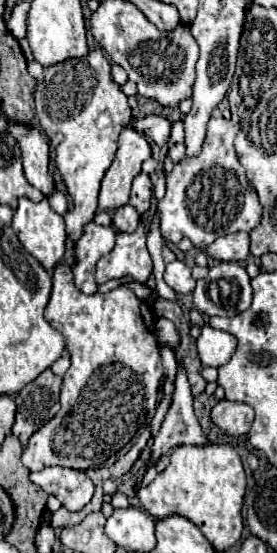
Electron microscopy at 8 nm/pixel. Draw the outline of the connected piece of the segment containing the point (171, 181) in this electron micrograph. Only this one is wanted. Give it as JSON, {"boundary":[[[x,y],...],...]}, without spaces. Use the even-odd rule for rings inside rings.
{"boundary":[[[225,117],[221,119],[209,119],[207,123],[207,139],[203,143],[203,151],[201,155],[193,157],[193,159],[183,159],[179,161],[173,171],[167,177],[167,193],[165,197],[157,203],[159,207],[159,217],[161,217],[161,233],[163,239],[167,243],[179,243],[183,237],[191,239],[195,249],[205,251],[209,243],[213,243],[219,235],[227,235],[227,233],[235,233],[235,231],[251,231],[259,225],[261,219],[261,203],[257,199],[255,189],[251,187],[251,183],[245,177],[245,169],[237,159],[235,147],[233,147],[233,139],[235,139],[235,127],[231,121],[227,121]]]}

